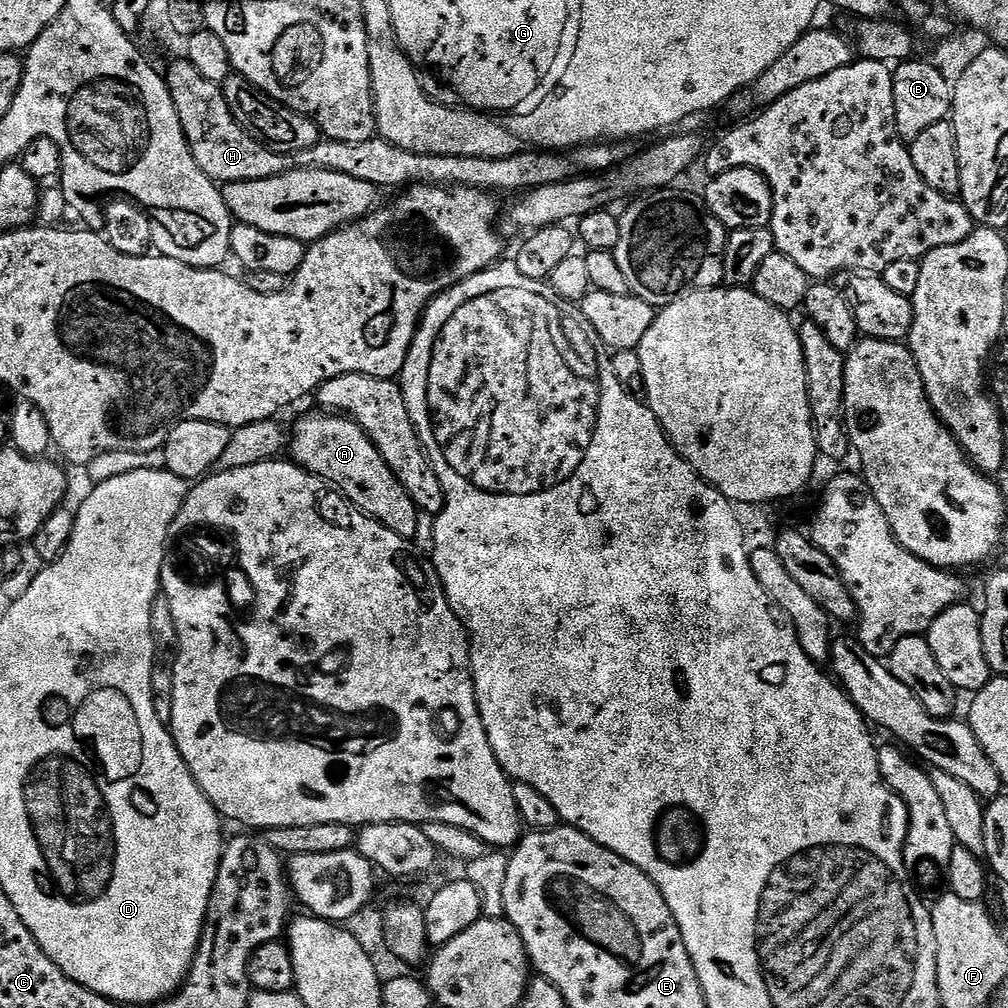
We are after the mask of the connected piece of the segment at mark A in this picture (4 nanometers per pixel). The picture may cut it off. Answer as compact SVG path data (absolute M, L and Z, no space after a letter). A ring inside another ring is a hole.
M316 410L313 416L304 416L290 432L291 459L306 472L332 484L344 492L346 499L364 515L394 530L402 539L411 541L422 519L415 502L406 494L398 478L386 466L380 451L371 438L357 426L356 421L344 414L325 414Z

